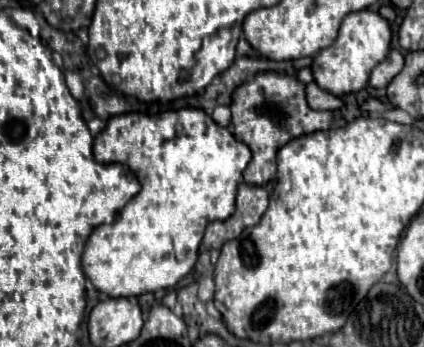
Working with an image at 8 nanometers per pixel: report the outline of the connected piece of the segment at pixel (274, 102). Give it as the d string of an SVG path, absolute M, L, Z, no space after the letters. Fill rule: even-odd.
M276 72L256 74L250 82L238 86L230 108L234 136L252 150L252 160L244 170L244 182L256 186L276 178L276 152L280 146L306 132L328 130L332 124L330 112L316 112L308 106L302 82L298 82L294 76L280 76Z

